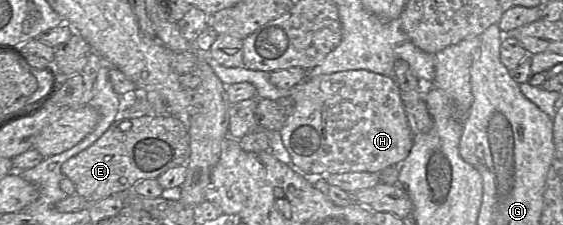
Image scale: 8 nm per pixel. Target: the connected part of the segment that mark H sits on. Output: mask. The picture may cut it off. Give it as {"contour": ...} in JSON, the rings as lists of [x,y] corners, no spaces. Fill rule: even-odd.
{"contour":[[[350,70],[319,75],[293,94],[295,112],[279,131],[291,162],[308,176],[329,176],[350,172],[379,173],[403,162],[410,153],[413,135],[408,124],[400,90],[394,78],[367,70]]]}

